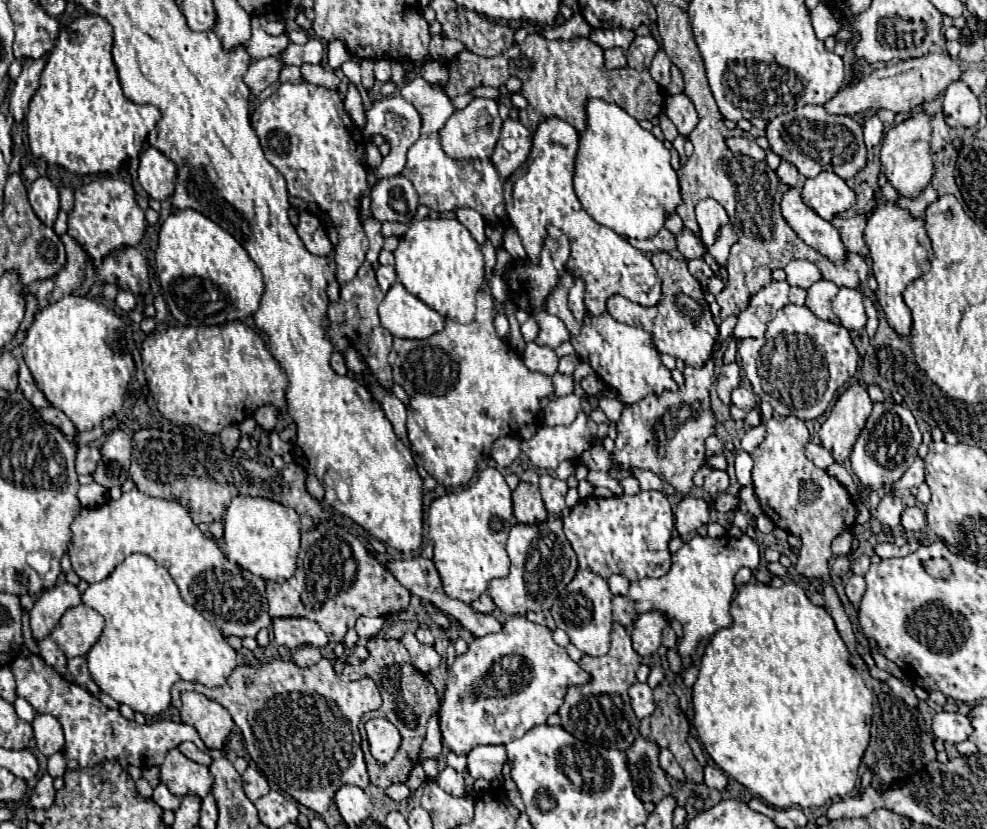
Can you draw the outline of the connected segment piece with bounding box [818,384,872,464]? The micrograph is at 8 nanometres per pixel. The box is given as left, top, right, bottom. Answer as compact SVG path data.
M852 384L834 404L828 420L820 426L820 442L832 454L834 462L842 464L850 458L852 446L872 412L872 400L866 388Z

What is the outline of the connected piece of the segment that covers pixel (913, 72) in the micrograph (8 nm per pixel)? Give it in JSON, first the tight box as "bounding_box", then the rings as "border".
{"bounding_box":[824,52,962,116],"border":[[[928,52],[926,56],[920,56],[920,58],[902,60],[884,68],[878,68],[872,74],[860,78],[856,84],[844,86],[832,100],[824,104],[824,108],[828,114],[848,114],[848,116],[856,116],[868,110],[878,110],[878,106],[892,112],[910,112],[920,104],[934,100],[940,92],[946,90],[948,84],[956,82],[960,76],[962,76],[962,70],[956,64],[956,60],[952,60],[944,52]]]}

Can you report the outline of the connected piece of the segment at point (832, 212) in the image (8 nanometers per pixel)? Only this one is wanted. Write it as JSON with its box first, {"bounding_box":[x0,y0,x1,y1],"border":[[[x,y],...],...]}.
{"bounding_box":[802,172,856,220],"border":[[[820,172],[816,178],[804,182],[802,200],[818,216],[822,216],[824,220],[832,220],[854,204],[856,194],[834,172]]]}

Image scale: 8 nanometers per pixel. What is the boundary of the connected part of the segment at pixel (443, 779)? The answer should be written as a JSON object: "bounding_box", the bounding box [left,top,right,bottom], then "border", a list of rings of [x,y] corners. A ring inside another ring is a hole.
{"bounding_box":[436,766,466,796],"border":[[[446,766],[446,768],[438,774],[436,782],[440,784],[440,788],[444,788],[444,792],[448,792],[448,794],[452,794],[452,796],[464,796],[464,794],[466,794],[462,774],[458,774],[456,770],[452,770],[450,766]]]}

